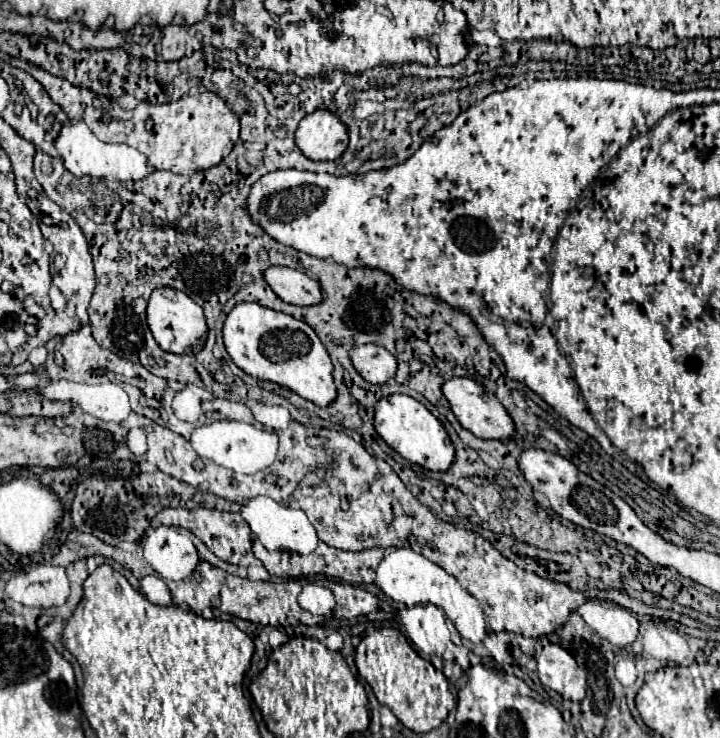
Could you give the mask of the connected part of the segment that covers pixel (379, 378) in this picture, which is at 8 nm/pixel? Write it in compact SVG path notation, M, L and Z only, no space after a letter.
M379 344L357 346L351 352L355 370L371 384L385 384L397 374L397 358Z

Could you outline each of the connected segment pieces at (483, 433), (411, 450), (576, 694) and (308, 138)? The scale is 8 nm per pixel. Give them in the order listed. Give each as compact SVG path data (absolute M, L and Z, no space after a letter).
M471 378L447 380L443 384L443 394L449 400L451 410L455 412L457 420L461 422L461 426L467 428L469 432L473 432L477 438L483 438L483 440L503 440L503 442L513 438L513 434L515 434L513 418L501 406L501 402L493 394L485 394L483 386L479 386L475 380L471 380Z
M393 394L381 398L375 412L375 430L395 452L427 470L447 472L455 462L455 448L449 440L447 430L421 402L417 402L411 396Z
M547 642L537 654L539 680L543 686L555 690L565 700L581 702L587 690L587 669L580 668L575 658L559 644Z
M319 108L299 122L295 142L311 160L335 160L345 152L349 134L337 114L327 108Z

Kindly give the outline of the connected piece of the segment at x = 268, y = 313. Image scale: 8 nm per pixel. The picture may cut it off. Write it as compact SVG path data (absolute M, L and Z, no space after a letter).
M239 302L225 320L223 340L233 362L249 376L285 386L321 408L337 398L329 354L315 330L305 322L255 302Z

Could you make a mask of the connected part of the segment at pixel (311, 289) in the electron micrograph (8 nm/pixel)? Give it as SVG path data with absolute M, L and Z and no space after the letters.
M271 266L265 270L265 280L273 292L295 306L315 306L321 304L323 294L317 280L287 266Z

